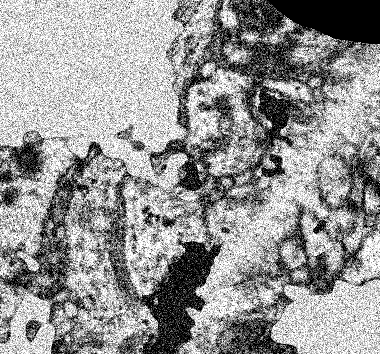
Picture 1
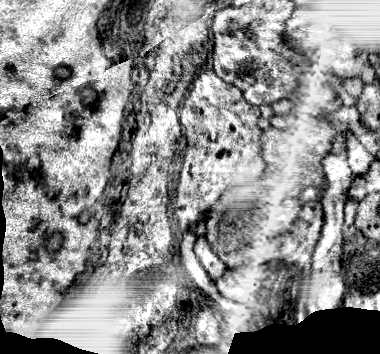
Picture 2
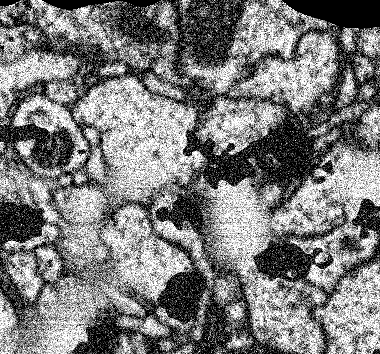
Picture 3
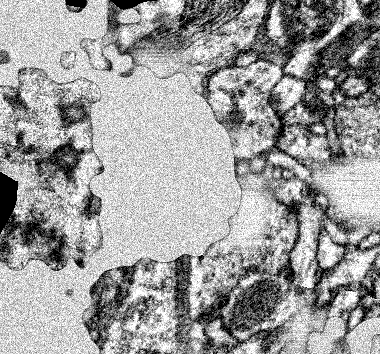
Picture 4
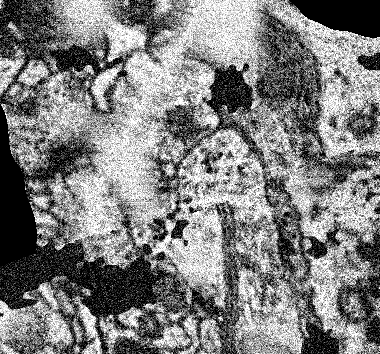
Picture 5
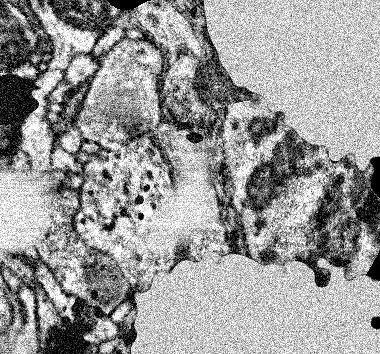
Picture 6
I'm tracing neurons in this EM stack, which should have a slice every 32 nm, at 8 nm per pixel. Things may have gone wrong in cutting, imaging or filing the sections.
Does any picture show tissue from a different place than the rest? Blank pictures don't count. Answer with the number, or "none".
3

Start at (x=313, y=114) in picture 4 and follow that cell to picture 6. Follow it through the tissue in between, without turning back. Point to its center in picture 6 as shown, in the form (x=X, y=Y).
(x=60, y=94)

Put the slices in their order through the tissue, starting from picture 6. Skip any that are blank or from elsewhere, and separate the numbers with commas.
6, 5, 4, 2, 1

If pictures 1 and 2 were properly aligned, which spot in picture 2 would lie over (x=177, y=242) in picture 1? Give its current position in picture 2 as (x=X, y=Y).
(x=231, y=172)

